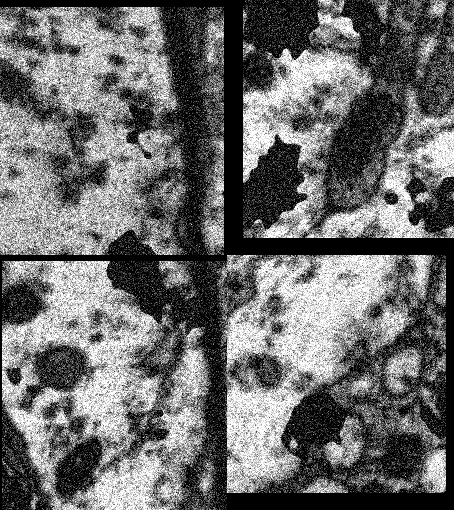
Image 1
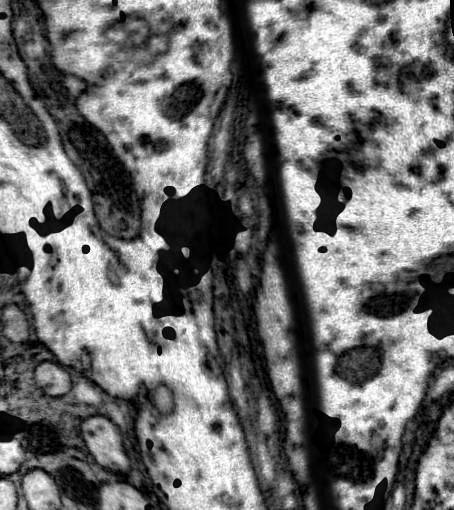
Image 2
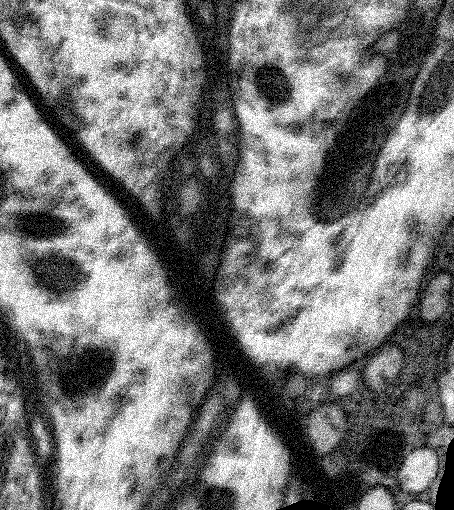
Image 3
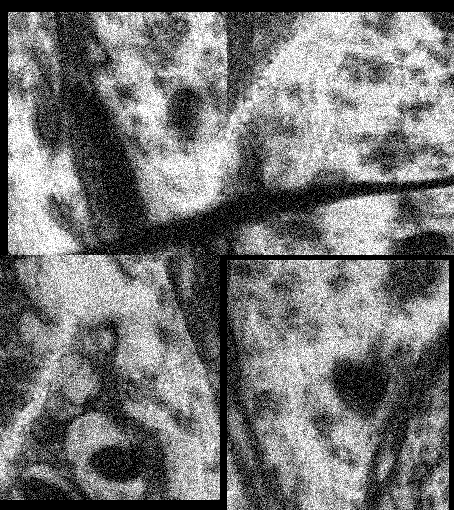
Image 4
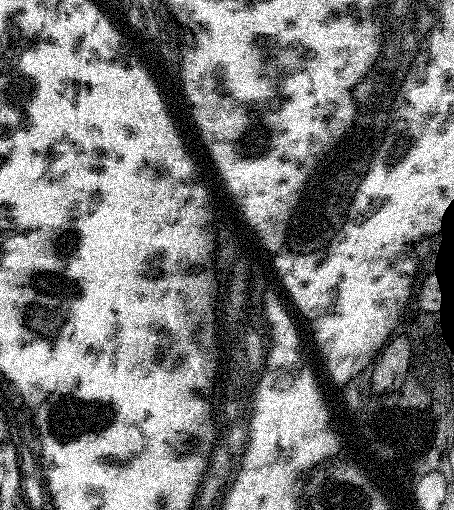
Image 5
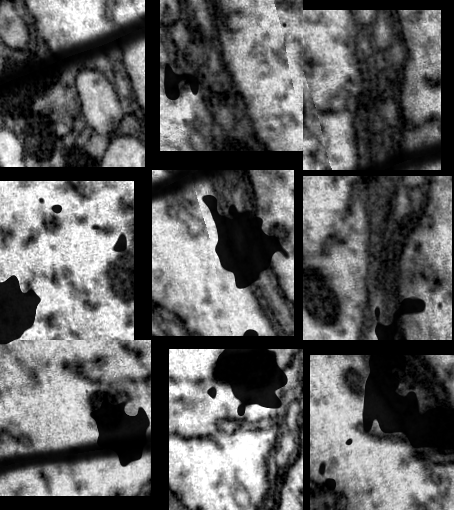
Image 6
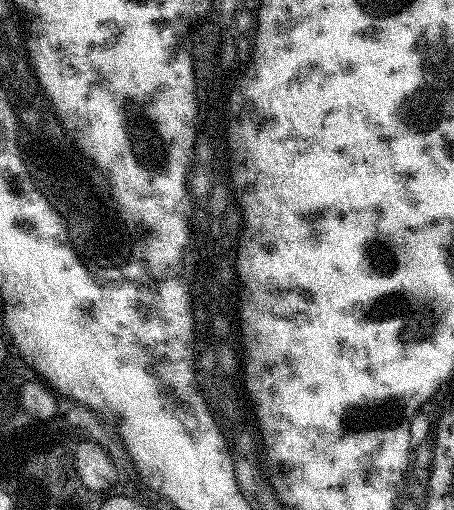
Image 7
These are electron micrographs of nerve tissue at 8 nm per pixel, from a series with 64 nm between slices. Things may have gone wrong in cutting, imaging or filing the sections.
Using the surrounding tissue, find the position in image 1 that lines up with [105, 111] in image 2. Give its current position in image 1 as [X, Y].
[343, 80]

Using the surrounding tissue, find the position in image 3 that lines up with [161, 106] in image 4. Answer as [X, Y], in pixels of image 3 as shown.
[298, 86]

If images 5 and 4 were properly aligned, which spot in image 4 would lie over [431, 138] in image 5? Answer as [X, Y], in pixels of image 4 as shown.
[25, 113]

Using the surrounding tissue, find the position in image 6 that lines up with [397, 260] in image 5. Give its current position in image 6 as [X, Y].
[355, 507]

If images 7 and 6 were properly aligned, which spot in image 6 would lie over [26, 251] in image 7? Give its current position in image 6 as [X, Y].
[366, 451]

